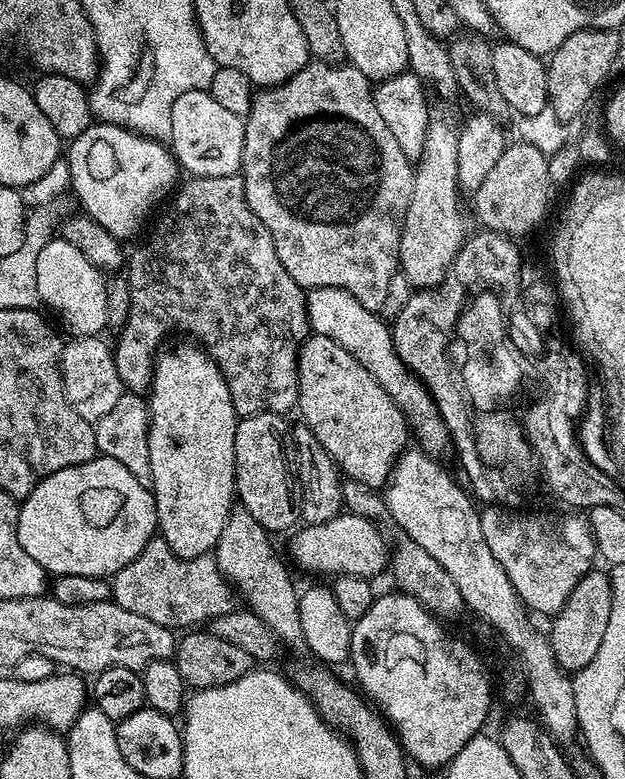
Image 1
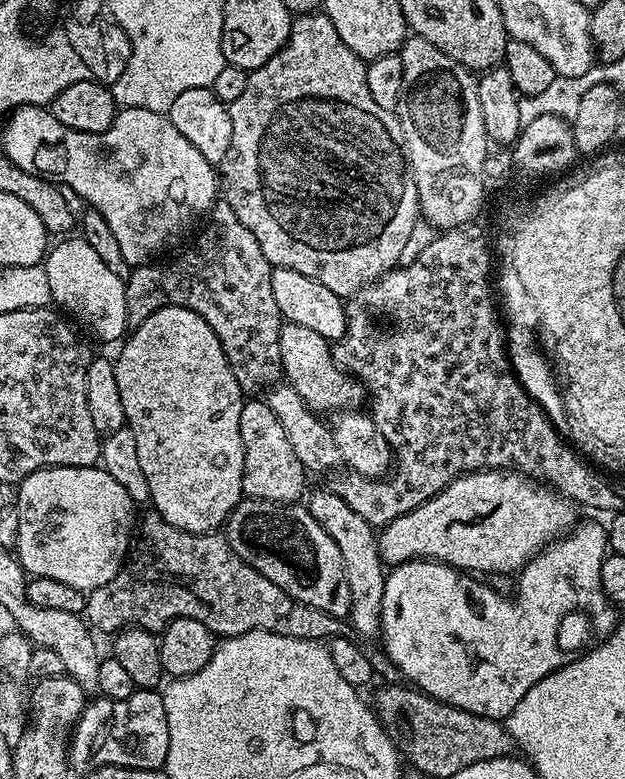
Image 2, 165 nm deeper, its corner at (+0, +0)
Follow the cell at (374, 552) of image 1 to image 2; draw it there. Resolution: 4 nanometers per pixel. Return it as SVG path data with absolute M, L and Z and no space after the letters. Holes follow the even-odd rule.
M515 470L466 472L422 506L383 525L376 550L388 566L408 560L436 560L469 574L516 574L559 534L576 527L576 512L577 505L572 501Z

